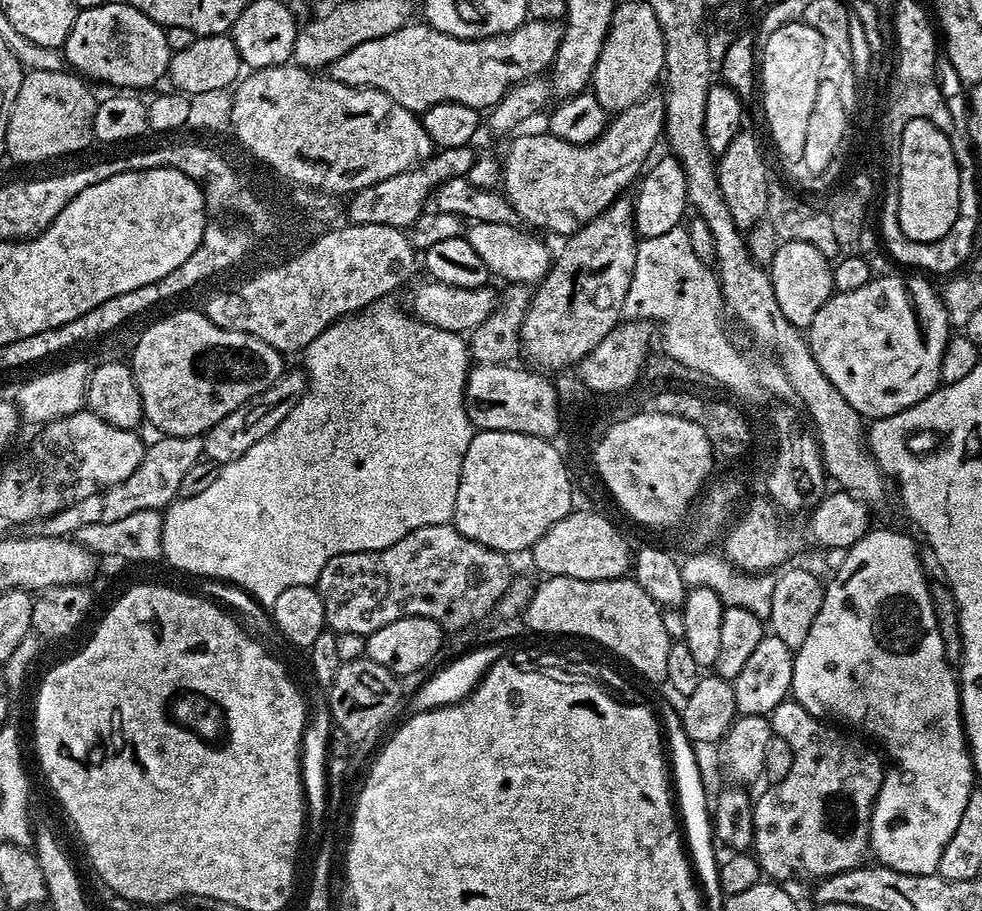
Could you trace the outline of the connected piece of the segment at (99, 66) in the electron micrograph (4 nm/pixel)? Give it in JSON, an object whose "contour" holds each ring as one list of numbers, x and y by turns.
{"contour":[[105,2,102,6,79,9,62,51,73,73,89,81,113,84,116,90,140,90,136,88,148,88,163,81,173,53,166,46,164,28,126,2]]}

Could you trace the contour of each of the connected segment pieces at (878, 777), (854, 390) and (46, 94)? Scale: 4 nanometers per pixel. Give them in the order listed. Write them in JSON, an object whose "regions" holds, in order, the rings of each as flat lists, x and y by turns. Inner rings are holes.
{"regions":[[[793,698,781,702,781,704,771,712,770,719,773,733,775,733,777,737,785,739,786,742,790,744,790,749,793,751,793,765,788,775,786,775,786,778,766,787,768,789,766,789,760,797,757,795,752,805,754,834,752,835,751,851,754,853,757,862,760,863,761,873,763,873,769,881,788,882,784,880,792,880,795,876,816,876,815,878,823,878,830,874,838,874,842,870,859,868,861,864,865,863,866,857,870,852,868,835,872,830,872,808,876,804,878,790,884,781,884,773,886,771,885,761,883,759,880,761,862,741,855,740,854,737,847,736,844,732,839,732,839,727,833,726,831,723,825,722,814,714,808,713,807,710]],[[877,275,866,286,858,286,858,290,836,292,814,314,814,322,806,329,808,345,818,366,822,366,822,374,834,382,838,394,854,406,857,414,869,421,898,414,941,387,942,354,950,335,948,315,941,293,919,280,924,279,919,275,909,276,912,277,907,280,904,276]],[[68,70,25,71,16,101,8,112,3,151,8,151,9,158,20,164,40,164,55,156,80,152,88,143,93,143,92,127,98,96,87,86,79,75]]]}

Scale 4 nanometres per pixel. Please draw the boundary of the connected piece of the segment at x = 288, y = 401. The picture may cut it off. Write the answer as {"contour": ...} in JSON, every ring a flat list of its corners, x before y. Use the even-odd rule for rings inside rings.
{"contour":[[300,370,285,371,284,375,278,378,278,382,274,382,274,386,270,386,259,398,247,400,242,406,238,406,238,410,230,410,230,414,226,414,222,422,214,422,212,429,202,437,204,456,217,466,234,462,234,458,242,458,242,454,246,454,246,450,250,450,254,442,262,442,262,438,266,438,266,434,270,434,270,430,274,430,274,426,278,426,278,422,286,418,286,414,290,414,290,410,296,401,302,398,304,391,305,373],[268,404,276,404,276,408,271,408]]}

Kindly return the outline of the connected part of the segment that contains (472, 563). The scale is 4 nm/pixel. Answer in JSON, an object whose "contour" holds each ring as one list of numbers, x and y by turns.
{"contour":[[451,523,435,524,434,526,422,526,418,530,406,534,406,538,398,538,398,542,394,542,394,546,386,546,382,550,351,552,350,554,338,554,338,558,330,558,330,562,326,562,326,566,322,566,322,574,316,580,314,587,322,598,324,623,331,631,337,634,345,632,346,634,358,634,367,637,374,630,382,630,382,626,390,626,390,622,398,622,398,618,406,618,407,616,430,618,434,622,438,622,440,627,449,633,460,632,463,628,468,628,471,624,478,623,487,612,491,613,495,609,497,602,502,598,502,594,506,594,506,590,514,579,512,564,508,560,511,559,505,553,493,548,487,548,470,538,466,538]]}

